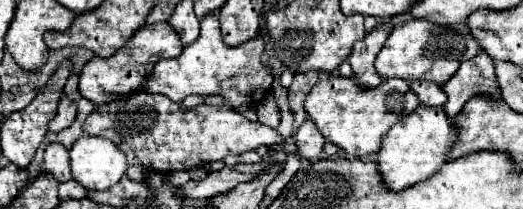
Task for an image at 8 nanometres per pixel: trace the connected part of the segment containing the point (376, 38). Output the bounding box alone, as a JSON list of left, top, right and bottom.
[348,20,392,88]

